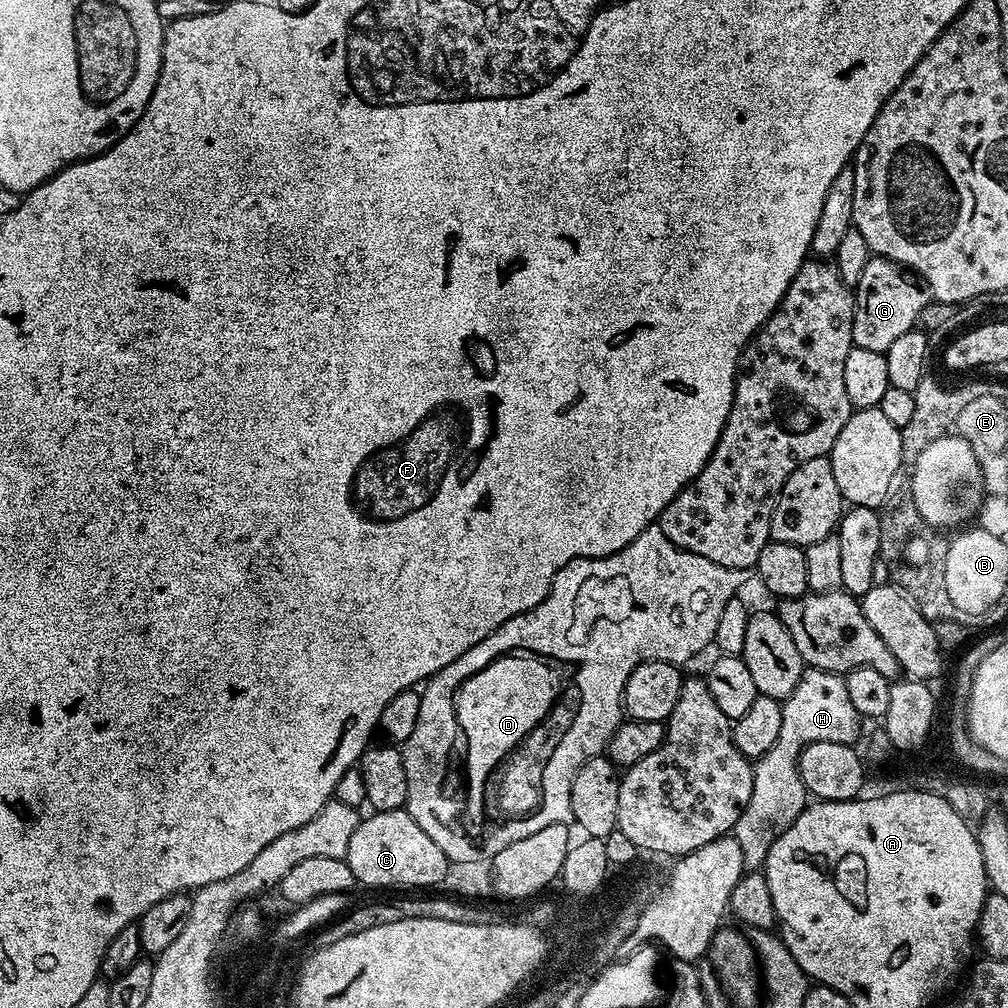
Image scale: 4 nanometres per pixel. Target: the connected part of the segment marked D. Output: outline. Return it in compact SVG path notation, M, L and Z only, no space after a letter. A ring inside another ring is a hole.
M508 652L508 660L502 662L502 660L496 660L496 656L492 656L492 668L486 668L484 672L476 668L474 680L468 680L468 682L460 680L460 688L456 684L453 685L452 692L449 692L449 703L453 715L452 728L458 728L466 736L466 744L470 744L470 786L439 786L438 791L443 799L451 801L453 807L456 807L457 832L465 839L469 839L472 845L481 847L487 839L495 835L495 832L505 831L512 824L517 824L512 818L512 812L498 806L498 800L490 796L498 774L484 784L486 772L506 752L508 746L524 746L532 738L532 734L552 718L552 714L558 708L568 708L568 706L560 706L560 702L568 696L568 692L581 688L580 672L583 672L583 666L583 661L574 660L572 657L550 654L550 660L540 660L536 664L528 660L518 660L516 652Z

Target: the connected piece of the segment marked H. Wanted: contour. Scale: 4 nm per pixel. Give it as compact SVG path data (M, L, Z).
M805 667L798 686L782 704L782 730L778 742L755 761L754 790L750 802L742 810L738 822L732 827L731 837L742 846L745 869L763 869L770 854L770 846L791 826L806 807L805 801L796 800L798 792L798 765L806 746L814 742L842 742L855 745L860 736L862 717L854 710L854 702L846 690L844 676L821 668Z

